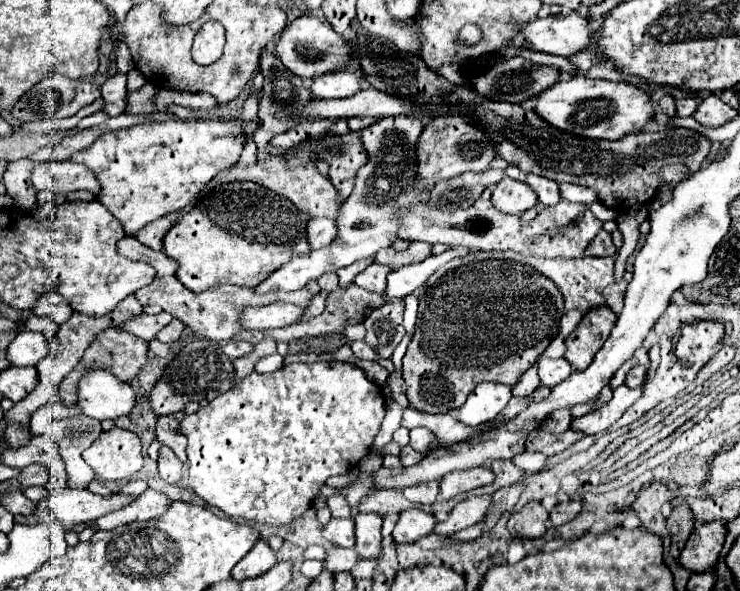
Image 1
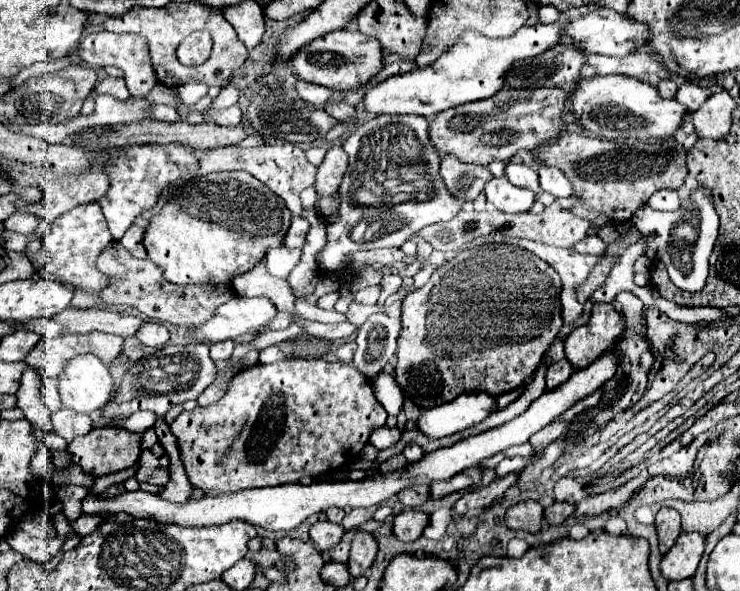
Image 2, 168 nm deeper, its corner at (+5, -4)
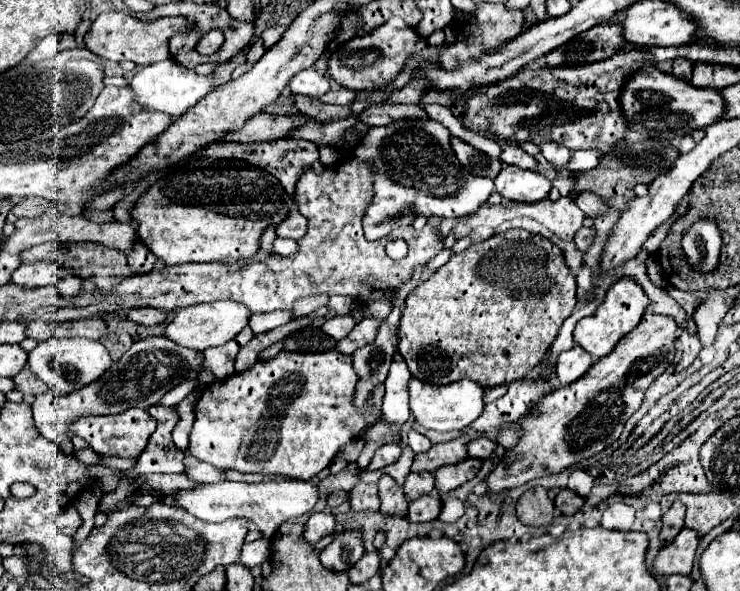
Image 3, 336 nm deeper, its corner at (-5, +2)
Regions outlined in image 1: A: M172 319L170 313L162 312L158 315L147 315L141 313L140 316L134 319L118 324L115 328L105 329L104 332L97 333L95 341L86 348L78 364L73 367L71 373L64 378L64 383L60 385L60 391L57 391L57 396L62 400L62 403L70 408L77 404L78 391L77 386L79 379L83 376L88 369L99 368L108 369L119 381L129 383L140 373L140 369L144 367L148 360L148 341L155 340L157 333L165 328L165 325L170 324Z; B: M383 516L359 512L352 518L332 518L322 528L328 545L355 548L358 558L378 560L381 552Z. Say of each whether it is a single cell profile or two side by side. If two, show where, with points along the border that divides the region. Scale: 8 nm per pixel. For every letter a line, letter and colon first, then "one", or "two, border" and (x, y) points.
A: two, border (115, 327), (119, 330), (130, 332), (147, 342)
B: two, border (353, 519), (354, 533), (355, 547)

